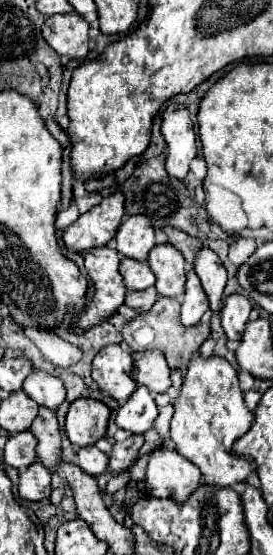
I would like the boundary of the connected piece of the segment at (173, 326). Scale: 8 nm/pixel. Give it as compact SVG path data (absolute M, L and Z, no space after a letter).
M159 298L155 306L149 310L149 314L137 316L135 320L127 322L123 326L123 338L131 352L149 352L159 350L165 354L165 360L171 368L187 366L187 362L193 358L193 354L199 352L199 346L209 338L209 322L203 320L195 326L183 326L177 312L177 300L175 298Z

